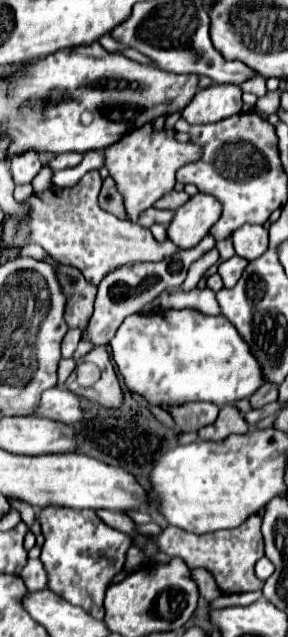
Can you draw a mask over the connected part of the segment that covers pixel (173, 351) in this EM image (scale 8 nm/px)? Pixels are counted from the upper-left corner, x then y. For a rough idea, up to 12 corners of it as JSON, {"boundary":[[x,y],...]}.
{"boundary":[[133,314],[111,340],[153,406],[251,398],[263,372],[235,326]]}

